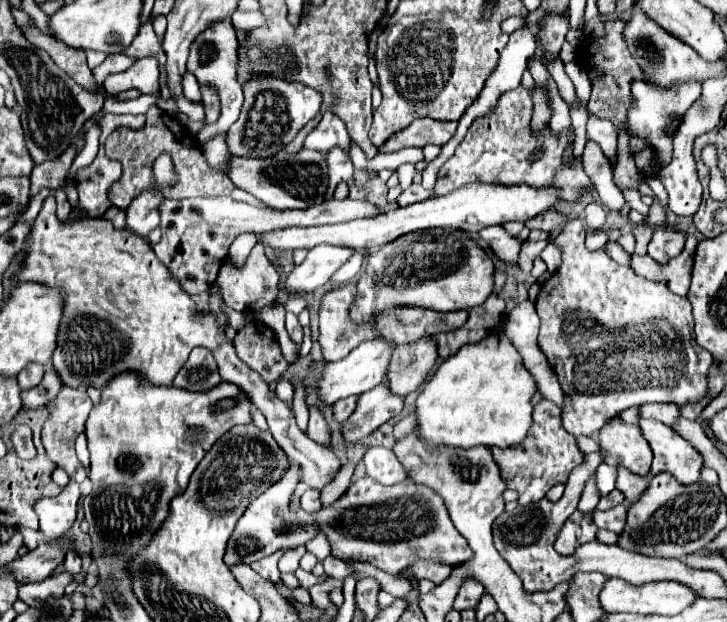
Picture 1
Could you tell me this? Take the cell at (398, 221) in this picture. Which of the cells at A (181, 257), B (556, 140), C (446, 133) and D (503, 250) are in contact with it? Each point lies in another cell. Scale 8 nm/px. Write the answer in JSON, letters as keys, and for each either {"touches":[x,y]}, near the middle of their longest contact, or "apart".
{"A":{"touches":[321,224]},"B":{"touches":[504,184]},"C":"apart","D":{"touches":[489,226]}}

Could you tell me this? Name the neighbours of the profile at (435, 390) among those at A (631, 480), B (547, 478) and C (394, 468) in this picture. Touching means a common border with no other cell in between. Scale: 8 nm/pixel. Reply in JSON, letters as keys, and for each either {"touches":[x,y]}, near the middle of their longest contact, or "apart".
{"A":"apart","B":{"touches":[523,438]},"C":"apart"}

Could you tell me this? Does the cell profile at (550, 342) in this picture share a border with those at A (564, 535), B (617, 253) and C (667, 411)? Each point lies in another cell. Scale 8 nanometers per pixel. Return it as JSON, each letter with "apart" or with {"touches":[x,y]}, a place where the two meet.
{"A":"apart","B":{"touches":[613,259]},"C":{"touches":[660,401]}}

